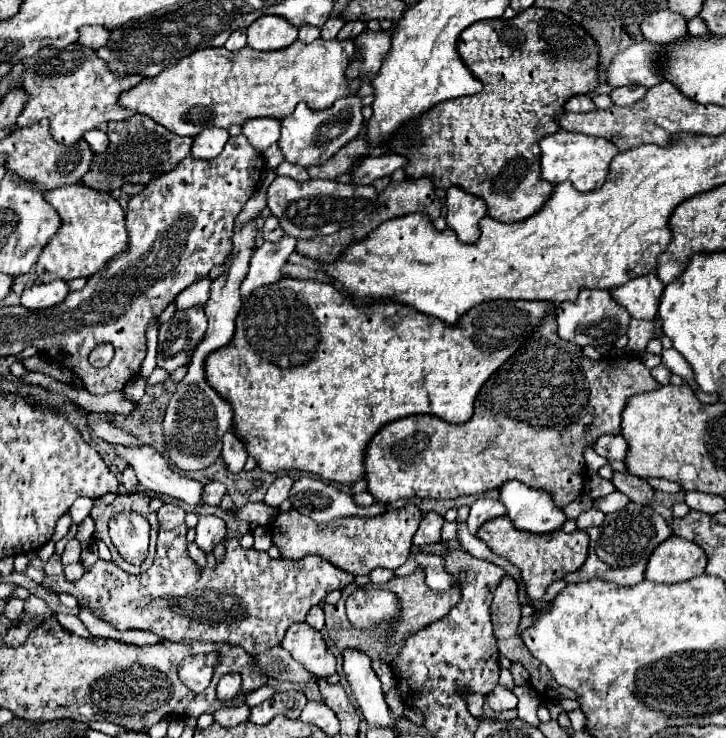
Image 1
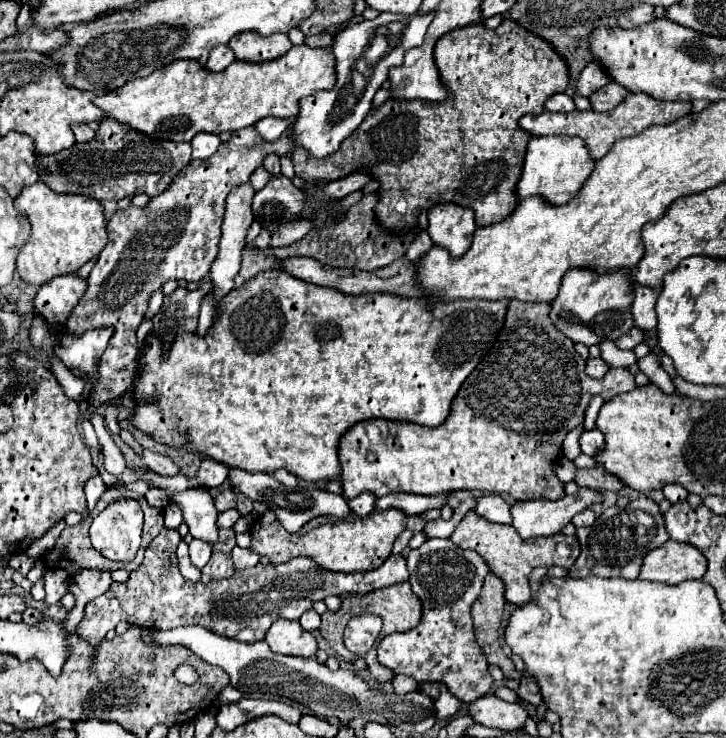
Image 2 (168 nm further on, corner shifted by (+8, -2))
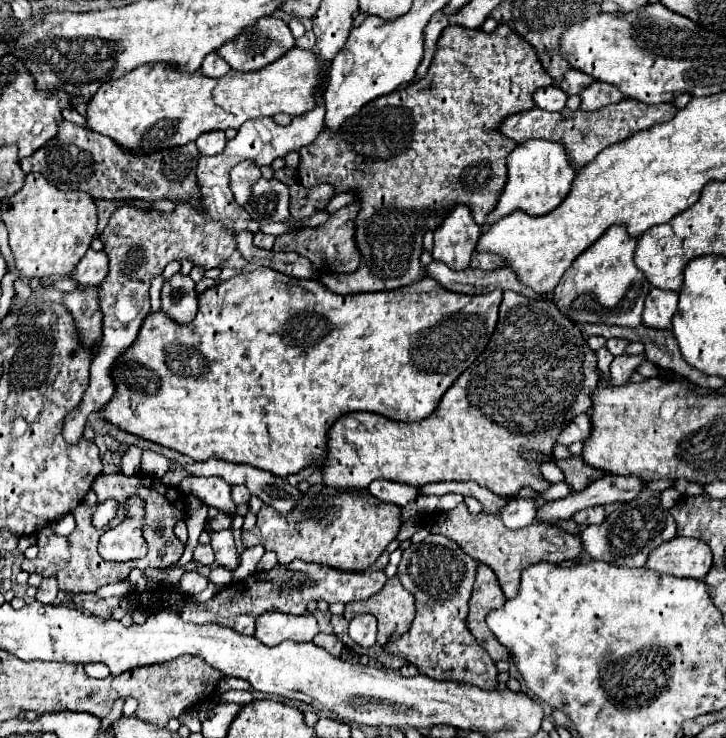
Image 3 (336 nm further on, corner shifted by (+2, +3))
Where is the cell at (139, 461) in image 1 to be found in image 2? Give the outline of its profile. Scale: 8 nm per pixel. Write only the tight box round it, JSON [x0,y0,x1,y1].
[171,488,219,546]

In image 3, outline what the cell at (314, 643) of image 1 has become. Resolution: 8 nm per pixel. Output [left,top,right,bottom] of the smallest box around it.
[257,613,319,645]

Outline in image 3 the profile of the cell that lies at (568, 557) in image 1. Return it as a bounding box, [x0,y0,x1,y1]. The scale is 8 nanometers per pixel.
[421,503,583,599]

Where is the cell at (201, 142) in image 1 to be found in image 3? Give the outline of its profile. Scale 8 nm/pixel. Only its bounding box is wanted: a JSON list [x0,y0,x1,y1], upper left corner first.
[195,131,227,155]

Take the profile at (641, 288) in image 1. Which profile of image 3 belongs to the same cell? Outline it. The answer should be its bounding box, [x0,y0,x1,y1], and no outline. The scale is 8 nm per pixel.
[643,289,677,329]

